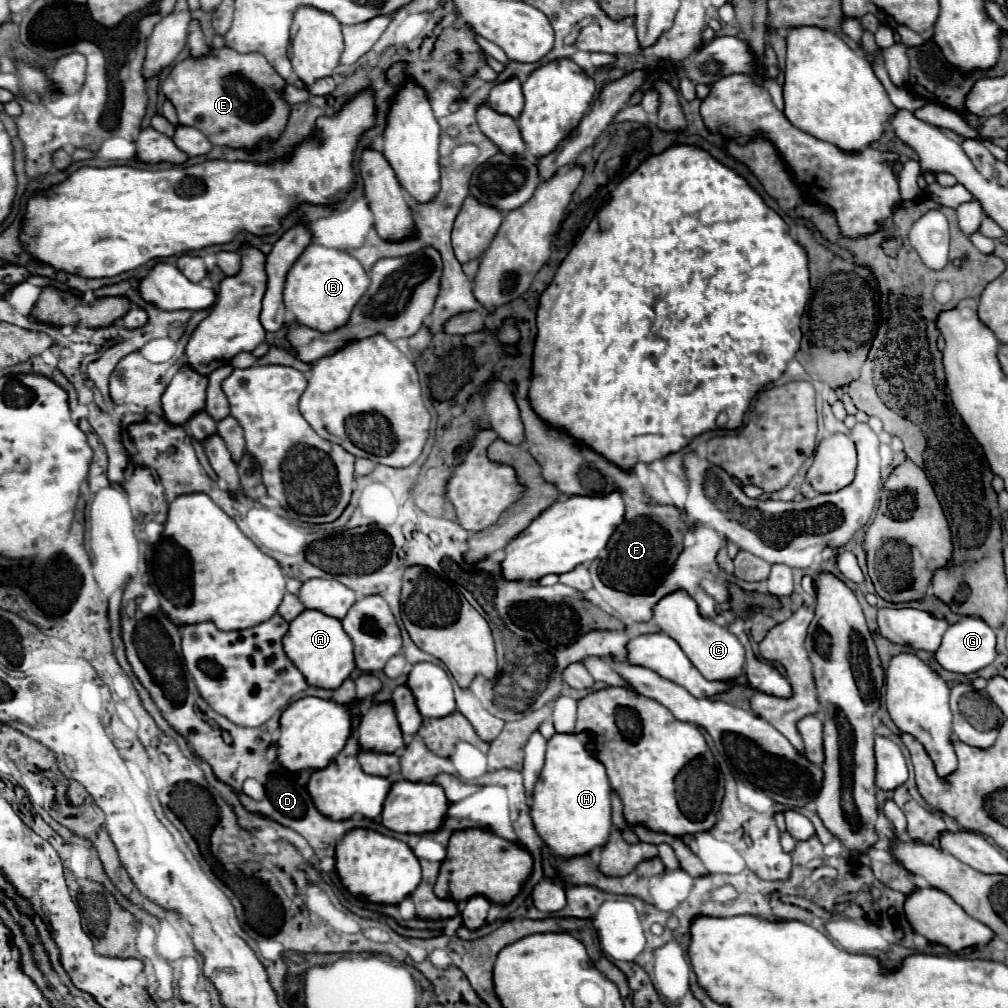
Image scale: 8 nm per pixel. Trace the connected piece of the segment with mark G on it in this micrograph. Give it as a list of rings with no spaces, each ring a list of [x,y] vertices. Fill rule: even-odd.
[[[964,616],[952,624],[942,646],[936,652],[936,660],[942,668],[960,674],[972,674],[988,666],[996,658],[996,634],[982,618]]]

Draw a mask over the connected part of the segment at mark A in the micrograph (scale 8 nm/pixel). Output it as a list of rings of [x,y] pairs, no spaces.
[[[304,610],[290,622],[290,630],[282,640],[286,656],[296,664],[296,668],[304,674],[308,684],[318,688],[338,688],[356,668],[352,640],[348,638],[342,622],[338,618],[326,616],[318,610]]]

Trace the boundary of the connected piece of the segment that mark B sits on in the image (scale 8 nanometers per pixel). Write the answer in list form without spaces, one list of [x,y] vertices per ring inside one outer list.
[[[312,242],[300,254],[300,258],[294,262],[286,276],[284,304],[286,310],[290,310],[302,326],[314,328],[318,332],[332,332],[348,324],[352,308],[362,298],[368,284],[370,284],[368,274],[364,272],[360,262],[352,258],[348,252],[324,248]]]

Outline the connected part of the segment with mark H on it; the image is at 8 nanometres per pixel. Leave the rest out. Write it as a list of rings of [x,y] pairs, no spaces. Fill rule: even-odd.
[[[590,730],[572,734],[554,734],[548,740],[546,766],[534,786],[530,814],[536,832],[548,850],[562,858],[588,854],[596,846],[604,846],[612,832],[610,818],[610,782],[604,764],[596,758],[596,750],[588,746],[594,742]]]

